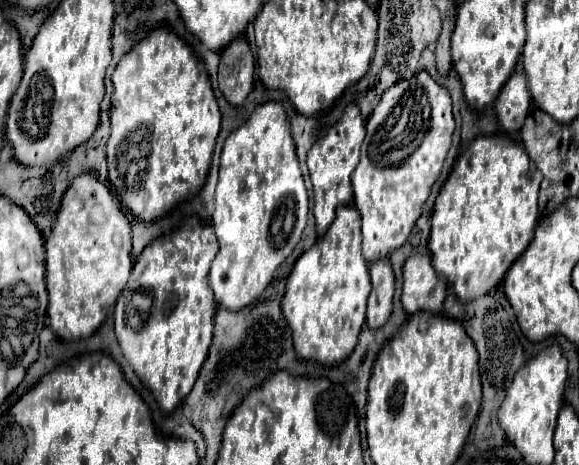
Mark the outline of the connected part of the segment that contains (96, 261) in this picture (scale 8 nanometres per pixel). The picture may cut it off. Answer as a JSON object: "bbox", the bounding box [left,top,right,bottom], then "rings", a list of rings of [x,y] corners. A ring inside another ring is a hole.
{"bbox":[45,172,131,340],"rings":[[[83,172],[79,178],[71,180],[71,186],[65,190],[61,208],[53,220],[51,234],[45,240],[47,250],[47,292],[49,292],[49,328],[63,340],[79,340],[91,336],[107,316],[107,310],[119,298],[119,292],[125,288],[131,268],[131,216],[119,202],[119,196],[101,180],[95,172]]]}

